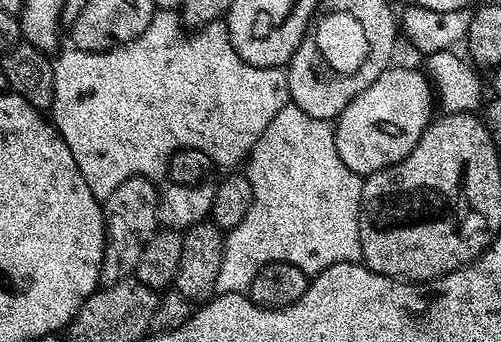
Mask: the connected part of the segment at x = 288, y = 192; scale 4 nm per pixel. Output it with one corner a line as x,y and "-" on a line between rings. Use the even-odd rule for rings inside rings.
285,106
271,120
267,132
259,136
247,159
247,177
253,189
253,203
243,216
243,224
225,235
223,268
219,268
218,291
222,294
245,294
255,276
272,262
295,264
304,274
316,276
335,264
360,263
362,175
343,164
335,144
335,129
326,119
307,116
303,108

